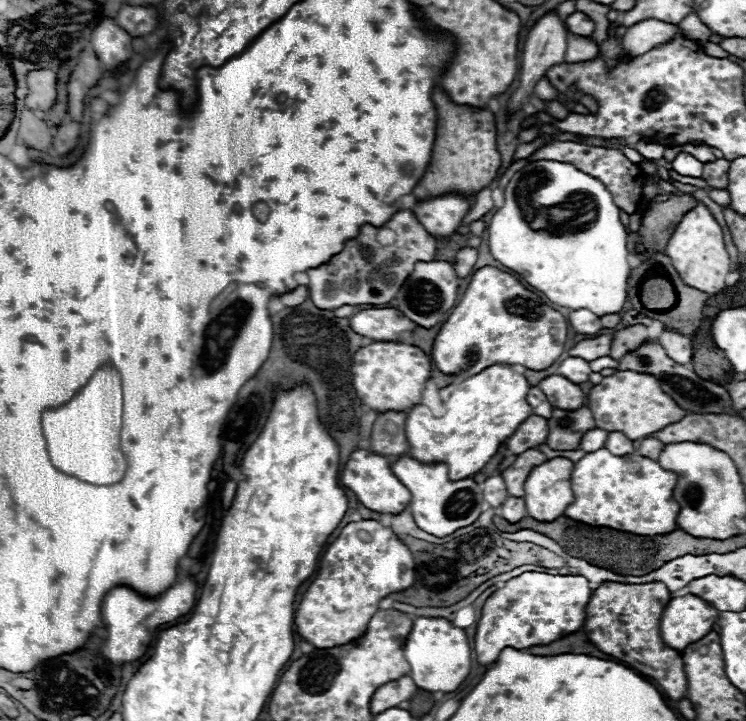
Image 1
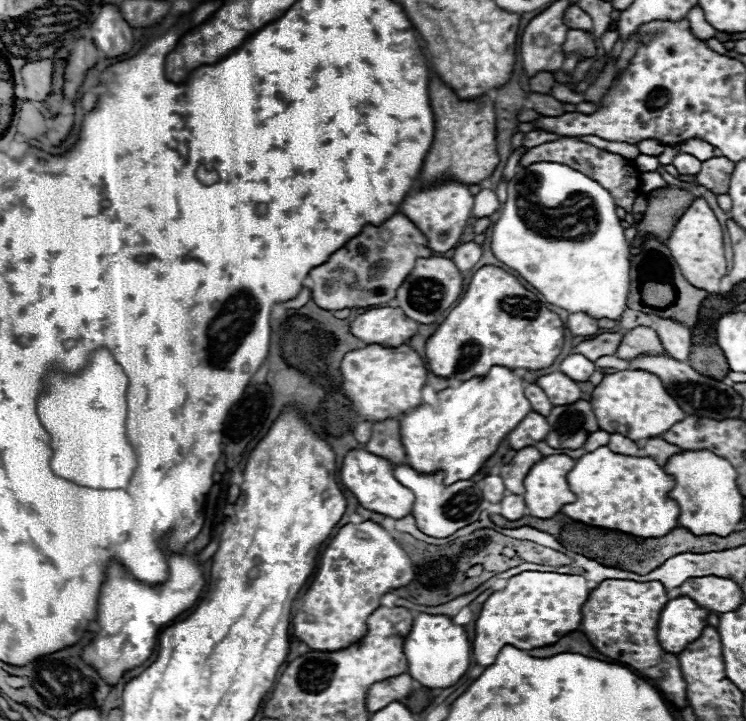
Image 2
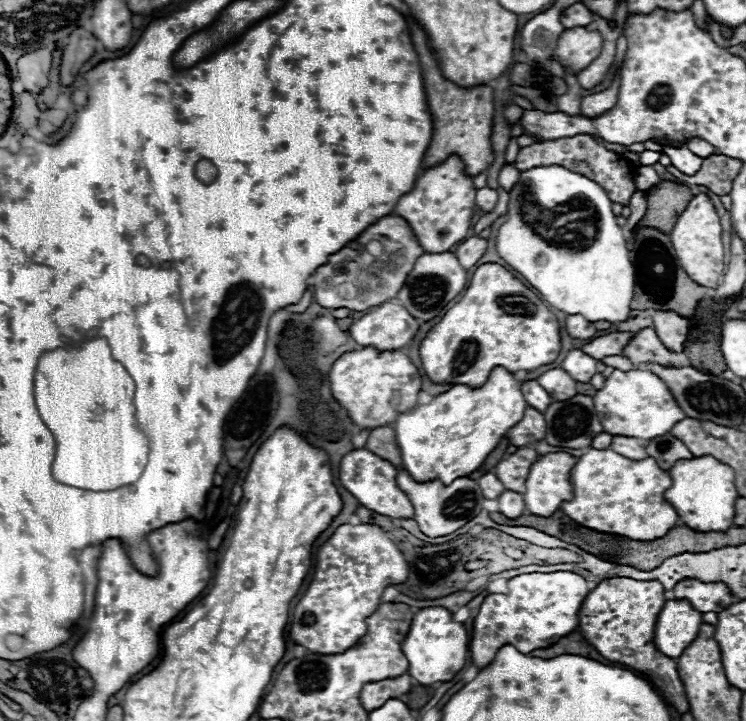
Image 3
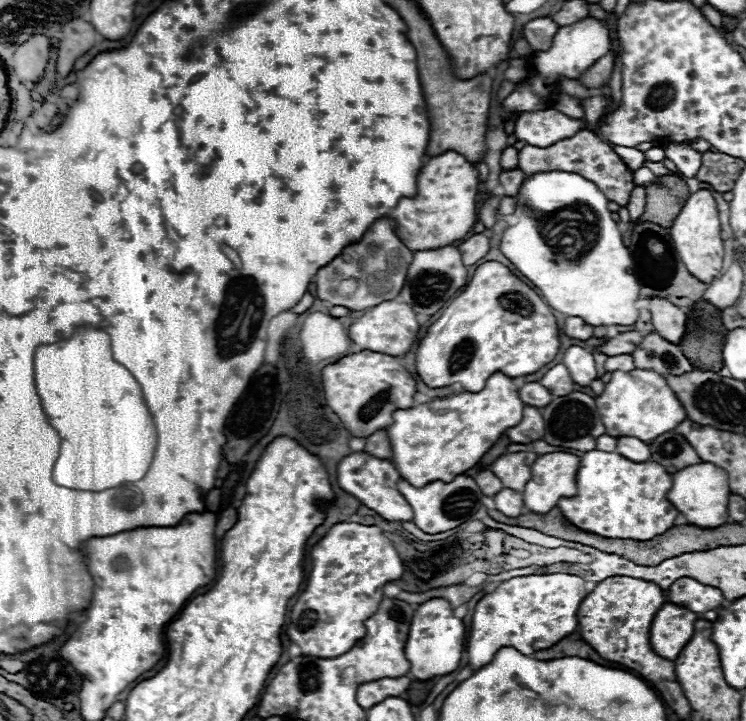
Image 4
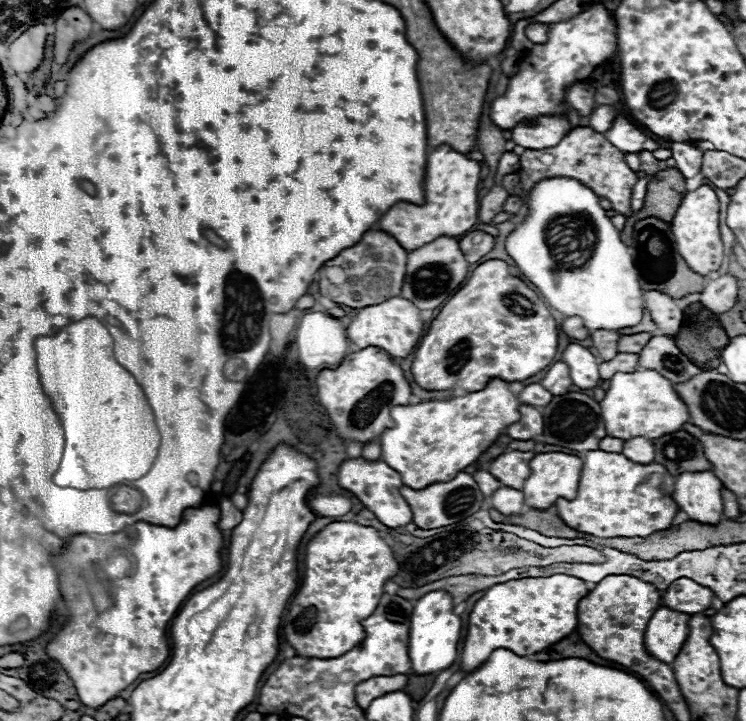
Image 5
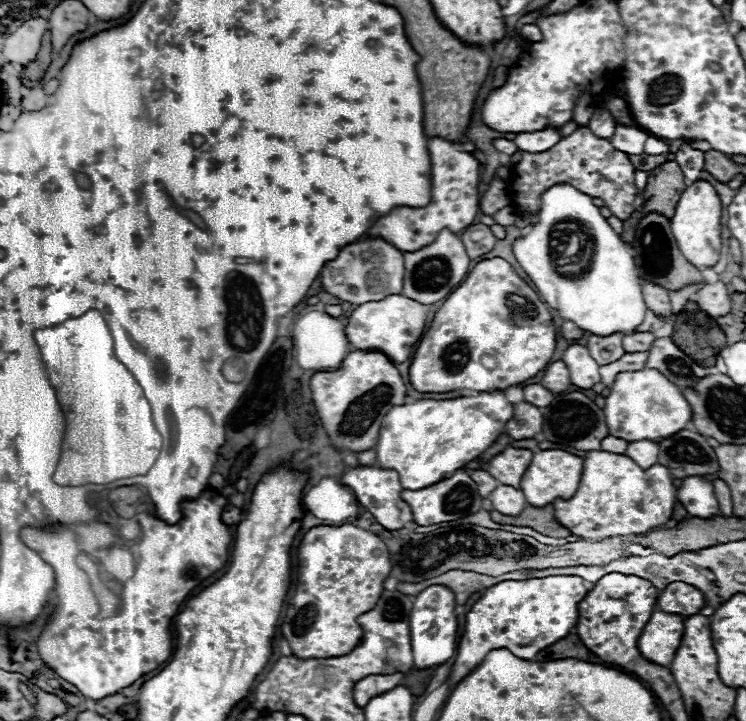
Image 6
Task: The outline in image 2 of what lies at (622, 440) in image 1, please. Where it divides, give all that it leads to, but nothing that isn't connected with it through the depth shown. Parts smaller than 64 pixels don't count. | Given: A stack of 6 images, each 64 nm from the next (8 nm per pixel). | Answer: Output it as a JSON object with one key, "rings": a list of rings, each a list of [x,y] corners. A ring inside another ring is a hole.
{"rings":[[[610,434],[610,442],[608,442],[608,448],[610,448],[612,452],[616,452],[616,454],[642,456],[642,448],[640,448],[640,446],[638,446],[634,440],[630,440],[630,438],[622,436],[622,434]]]}

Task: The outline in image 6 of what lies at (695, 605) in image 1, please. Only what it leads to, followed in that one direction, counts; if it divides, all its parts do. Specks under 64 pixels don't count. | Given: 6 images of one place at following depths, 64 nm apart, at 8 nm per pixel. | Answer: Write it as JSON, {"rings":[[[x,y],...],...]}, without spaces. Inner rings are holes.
{"rings":[[[654,612],[638,640],[640,654],[660,666],[668,666],[680,646],[684,634],[684,618],[678,614]]]}

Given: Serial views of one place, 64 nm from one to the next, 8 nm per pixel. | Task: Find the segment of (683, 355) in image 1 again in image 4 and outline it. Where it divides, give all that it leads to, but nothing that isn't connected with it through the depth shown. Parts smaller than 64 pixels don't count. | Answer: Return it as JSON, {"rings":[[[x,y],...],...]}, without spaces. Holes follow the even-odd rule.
{"rings":[[[650,298],[648,308],[652,314],[654,330],[668,342],[680,344],[686,330],[686,314],[666,298]]]}

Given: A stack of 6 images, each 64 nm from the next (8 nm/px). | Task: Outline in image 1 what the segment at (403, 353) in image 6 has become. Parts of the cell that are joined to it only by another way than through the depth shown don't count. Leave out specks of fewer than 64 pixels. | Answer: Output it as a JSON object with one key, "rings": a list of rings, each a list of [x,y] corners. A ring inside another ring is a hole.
{"rings":[[[370,308],[354,314],[350,326],[356,334],[374,342],[396,342],[406,330],[414,330],[416,324],[394,308]]]}

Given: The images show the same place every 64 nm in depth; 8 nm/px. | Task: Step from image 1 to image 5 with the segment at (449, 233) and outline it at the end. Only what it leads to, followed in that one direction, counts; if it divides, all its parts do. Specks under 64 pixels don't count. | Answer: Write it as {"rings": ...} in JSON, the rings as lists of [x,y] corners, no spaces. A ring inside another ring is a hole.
{"rings":[[[442,144],[428,152],[424,180],[426,204],[416,206],[410,202],[398,202],[378,220],[376,228],[390,234],[408,252],[418,250],[420,246],[434,242],[438,236],[444,234],[458,238],[478,222],[478,180],[480,180],[480,164],[456,152],[448,144]]]}

